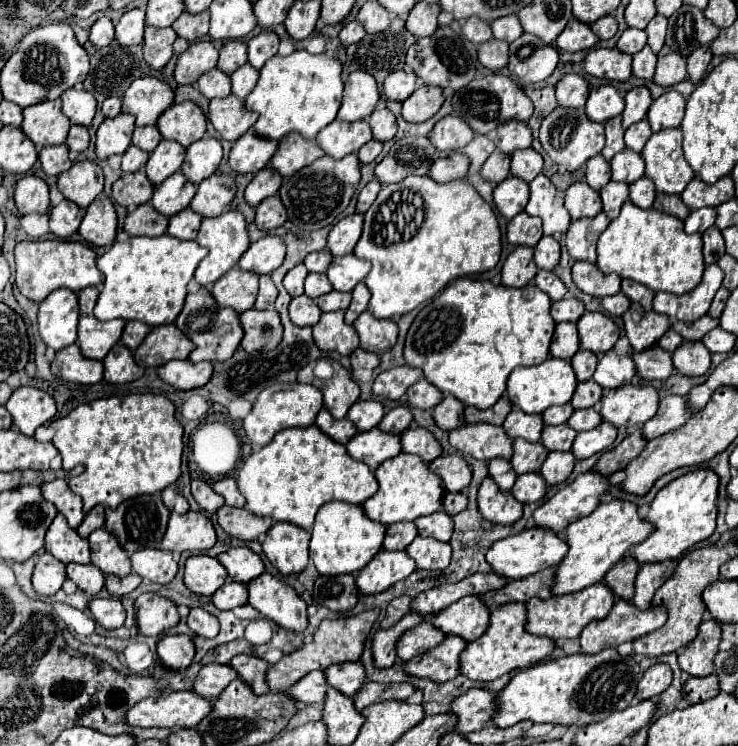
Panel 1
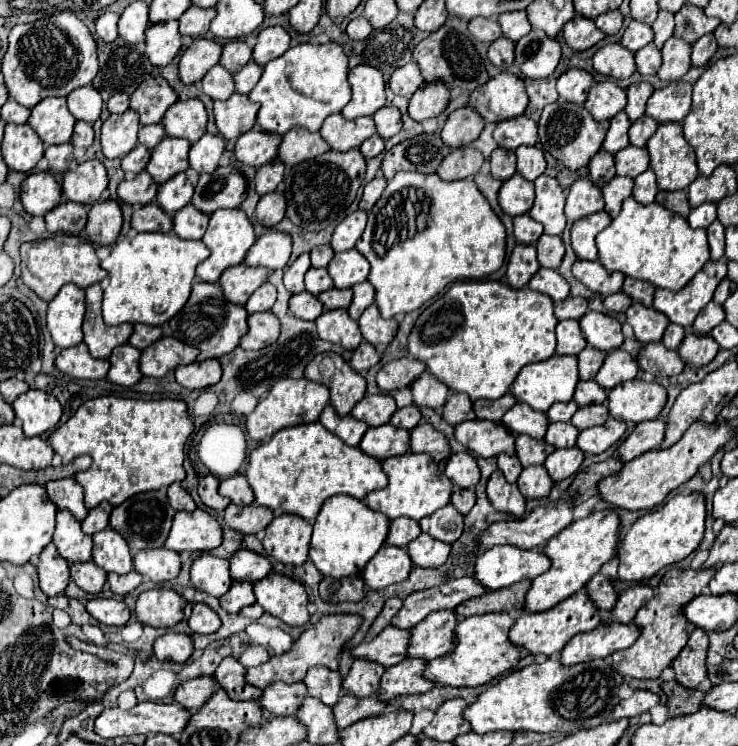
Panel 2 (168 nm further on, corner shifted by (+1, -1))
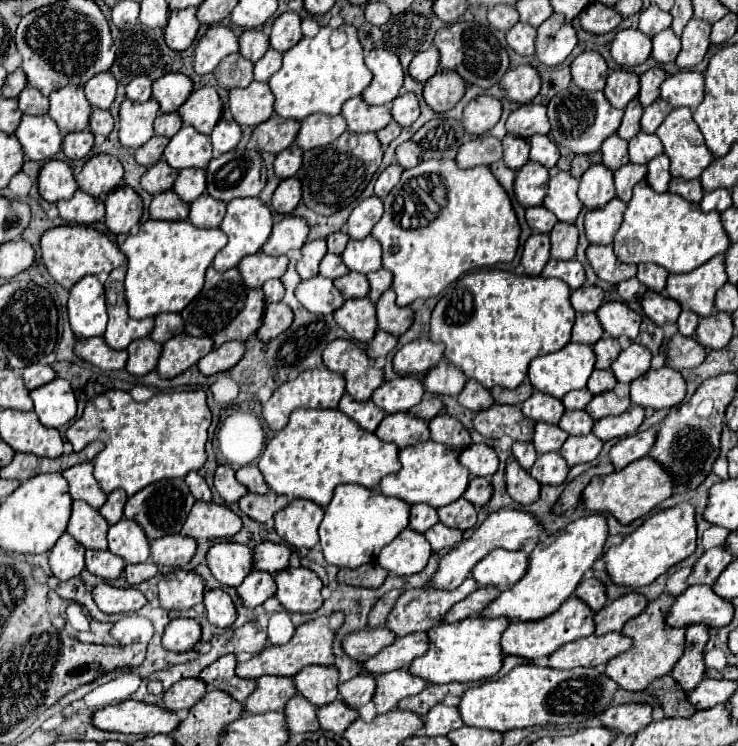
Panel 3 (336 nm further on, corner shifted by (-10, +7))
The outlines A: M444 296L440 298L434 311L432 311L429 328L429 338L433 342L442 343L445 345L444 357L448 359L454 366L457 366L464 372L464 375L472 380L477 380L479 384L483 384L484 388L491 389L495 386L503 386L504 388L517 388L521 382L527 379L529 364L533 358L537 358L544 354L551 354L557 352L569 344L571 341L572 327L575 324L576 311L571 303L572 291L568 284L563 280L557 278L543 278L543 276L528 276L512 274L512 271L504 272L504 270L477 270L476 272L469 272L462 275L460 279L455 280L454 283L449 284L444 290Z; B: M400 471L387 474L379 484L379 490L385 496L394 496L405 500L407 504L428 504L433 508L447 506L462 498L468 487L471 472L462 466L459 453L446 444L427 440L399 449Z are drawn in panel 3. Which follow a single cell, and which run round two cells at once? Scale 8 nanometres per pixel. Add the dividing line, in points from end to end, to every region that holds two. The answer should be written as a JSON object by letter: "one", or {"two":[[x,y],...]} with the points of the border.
{"A":"one","B":"one"}

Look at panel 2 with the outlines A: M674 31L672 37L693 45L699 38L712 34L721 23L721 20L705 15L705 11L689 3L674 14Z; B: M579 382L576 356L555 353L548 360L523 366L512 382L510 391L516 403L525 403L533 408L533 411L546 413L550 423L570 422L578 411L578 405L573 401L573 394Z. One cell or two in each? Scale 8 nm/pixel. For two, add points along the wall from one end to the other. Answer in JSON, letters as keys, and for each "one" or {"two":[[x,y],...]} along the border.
{"A":"one","B":{"two":[[572,399],[567,402],[556,402],[546,412]]}}

